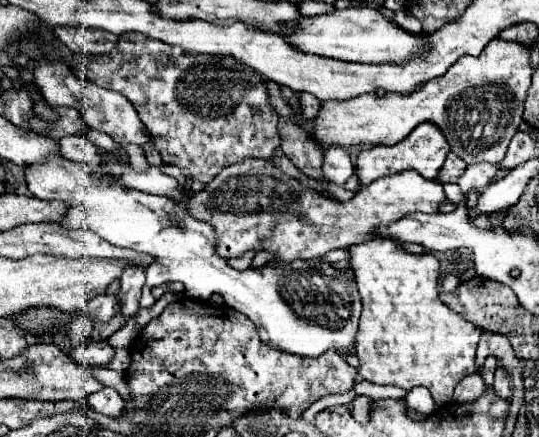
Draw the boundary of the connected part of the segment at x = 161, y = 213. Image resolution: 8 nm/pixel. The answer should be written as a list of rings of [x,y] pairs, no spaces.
[[[53,157],[49,163],[37,163],[31,167],[25,167],[27,187],[33,193],[33,197],[45,199],[45,201],[63,201],[67,205],[65,217],[63,221],[59,221],[61,227],[65,229],[87,227],[117,247],[143,251],[155,257],[155,263],[146,268],[146,282],[139,301],[140,310],[151,307],[156,301],[151,294],[151,288],[155,285],[163,285],[167,281],[181,281],[189,297],[195,297],[195,299],[207,299],[211,293],[221,293],[229,307],[241,311],[255,323],[261,341],[273,349],[287,351],[287,353],[307,357],[307,359],[317,359],[329,349],[335,349],[345,357],[355,351],[357,321],[359,321],[361,309],[359,309],[357,297],[353,295],[353,291],[357,291],[357,285],[355,285],[355,277],[349,265],[349,255],[345,249],[337,249],[309,261],[299,259],[299,261],[293,261],[291,265],[275,265],[275,267],[265,265],[259,269],[249,267],[247,271],[235,271],[233,267],[227,265],[225,259],[221,259],[215,253],[213,227],[209,227],[209,223],[193,219],[181,203],[173,199],[165,199],[165,197],[153,197],[153,195],[129,189],[125,185],[121,187],[109,181],[97,181],[91,177],[93,173],[95,171],[89,169],[87,165],[69,163],[59,157],[57,159]]]

